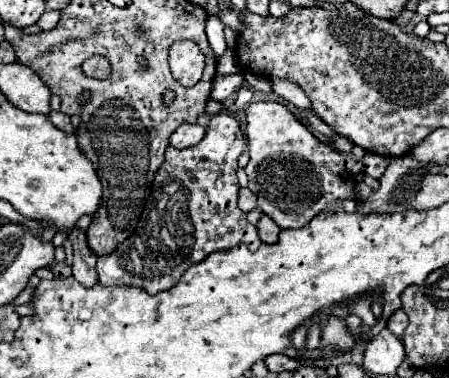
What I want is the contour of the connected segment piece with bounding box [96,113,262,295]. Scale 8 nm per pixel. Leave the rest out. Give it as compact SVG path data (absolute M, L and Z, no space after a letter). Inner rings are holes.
M218 113L212 117L204 139L196 147L188 149L176 149L168 145L166 149L166 159L156 171L156 179L152 181L152 193L146 203L146 211L140 217L140 223L136 225L136 231L110 255L98 257L96 271L98 271L98 281L102 285L134 285L134 287L144 287L148 293L156 291L166 291L172 289L184 271L206 259L214 251L230 249L238 243L246 243L250 251L256 251L260 247L260 237L258 231L252 223L248 223L244 211L240 211L236 197L238 197L238 179L236 179L236 169L238 169L238 157L244 149L244 133L238 125L238 121L230 113Z

